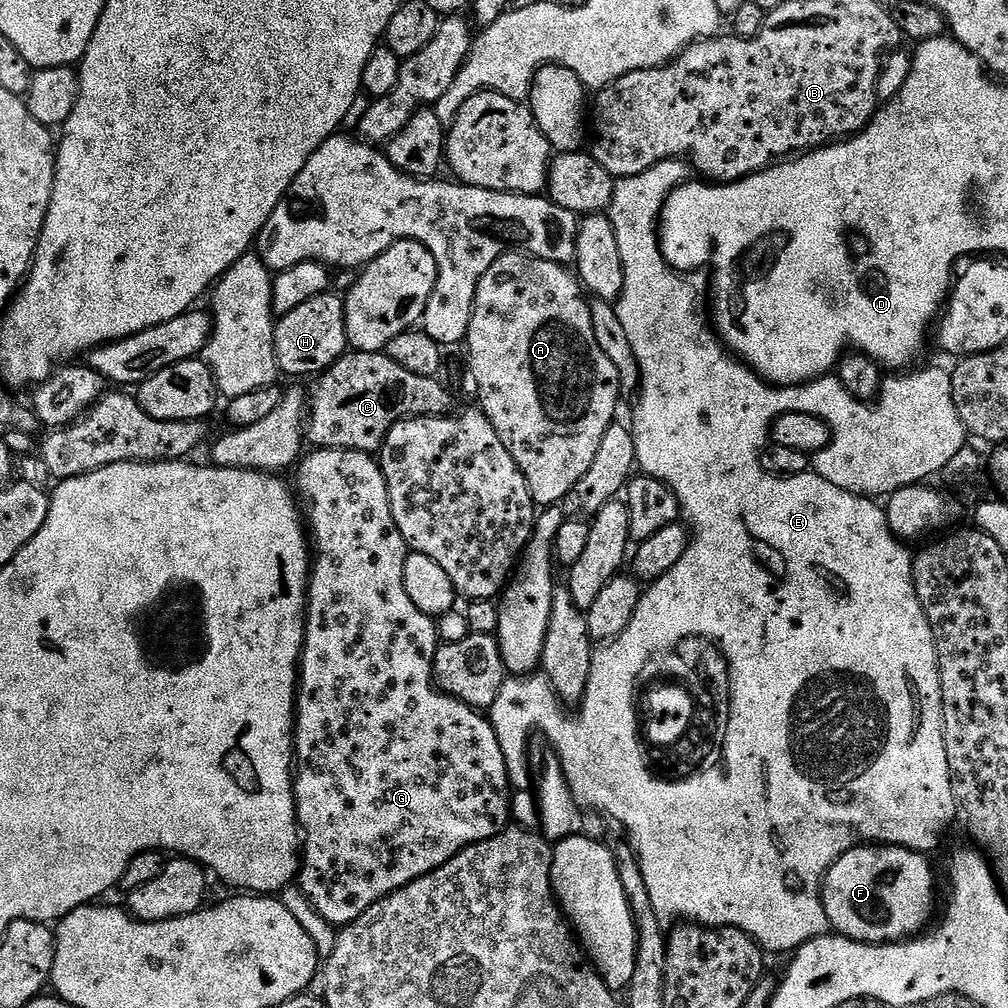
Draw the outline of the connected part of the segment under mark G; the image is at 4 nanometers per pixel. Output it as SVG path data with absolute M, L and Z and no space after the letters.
M321 448L319 450L309 451L307 455L295 465L294 473L295 472L296 484L294 483L294 492L298 497L299 503L302 505L303 511L306 513L306 520L310 525L310 540L314 545L314 559L308 577L308 611L306 613L306 623L304 626L304 649L300 655L300 679L298 681L298 691L296 693L296 715L294 717L294 783L296 786L296 818L302 833L302 859L298 873L298 887L300 891L304 893L304 897L314 906L314 910L318 910L318 914L322 914L322 918L326 918L326 922L330 922L333 926L343 926L350 922L354 922L362 914L366 914L366 910L370 910L370 906L374 906L374 902L384 900L390 894L397 892L402 886L406 886L418 878L422 878L426 874L438 870L438 866L442 866L450 858L457 856L462 849L469 848L470 845L477 844L483 840L494 838L499 832L505 831L510 824L510 821L508 821L508 792L510 793L510 785L508 783L506 762L502 758L502 746L498 746L498 738L492 729L491 719L489 719L487 715L481 714L477 709L472 708L470 705L464 704L463 701L456 700L454 697L448 696L445 692L440 691L434 679L434 662L436 658L436 649L438 647L436 620L431 616L422 614L422 610L418 610L418 606L414 606L414 602L410 602L410 594L406 594L406 558L408 557L410 549L406 541L402 538L402 530L398 530L398 526L394 522L394 514L390 510L390 494L386 490L386 478L380 469L379 459L377 459L371 452Z

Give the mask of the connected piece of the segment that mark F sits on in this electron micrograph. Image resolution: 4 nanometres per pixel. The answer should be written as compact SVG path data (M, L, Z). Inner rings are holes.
M861 846L842 854L825 874L822 889L831 931L860 944L895 944L919 937L933 923L932 911L936 908L936 876L928 859L925 853L891 846Z

